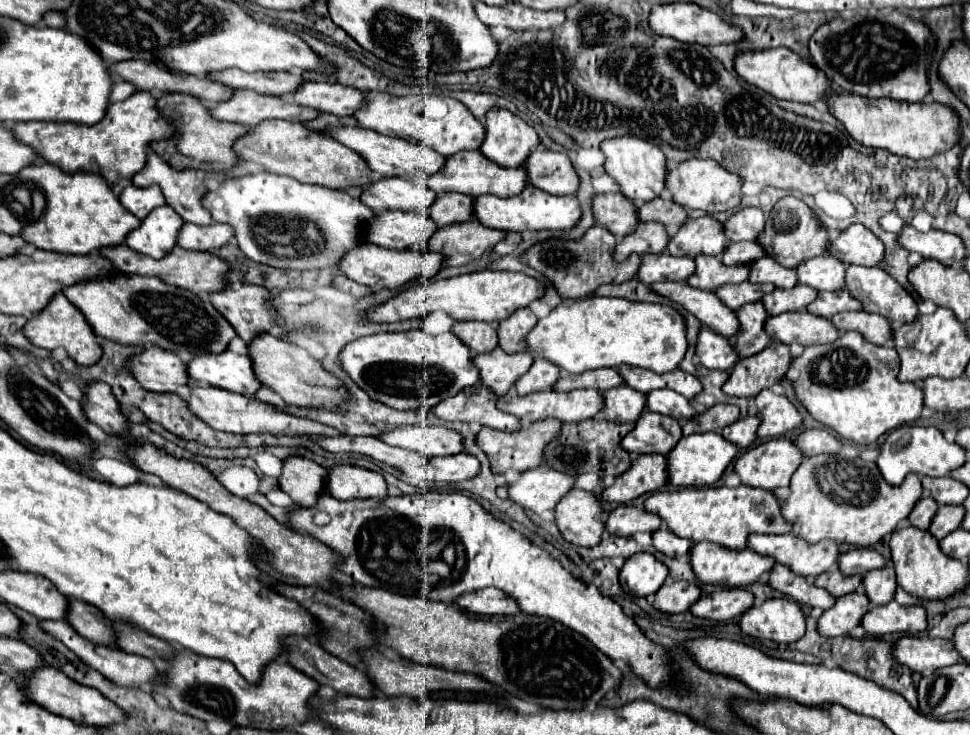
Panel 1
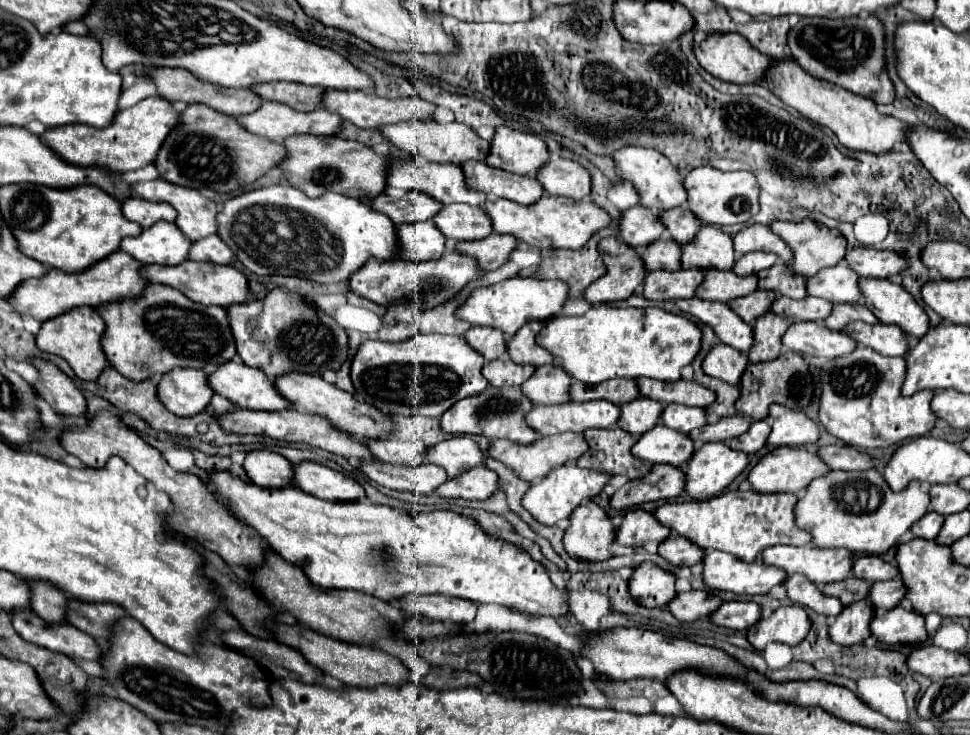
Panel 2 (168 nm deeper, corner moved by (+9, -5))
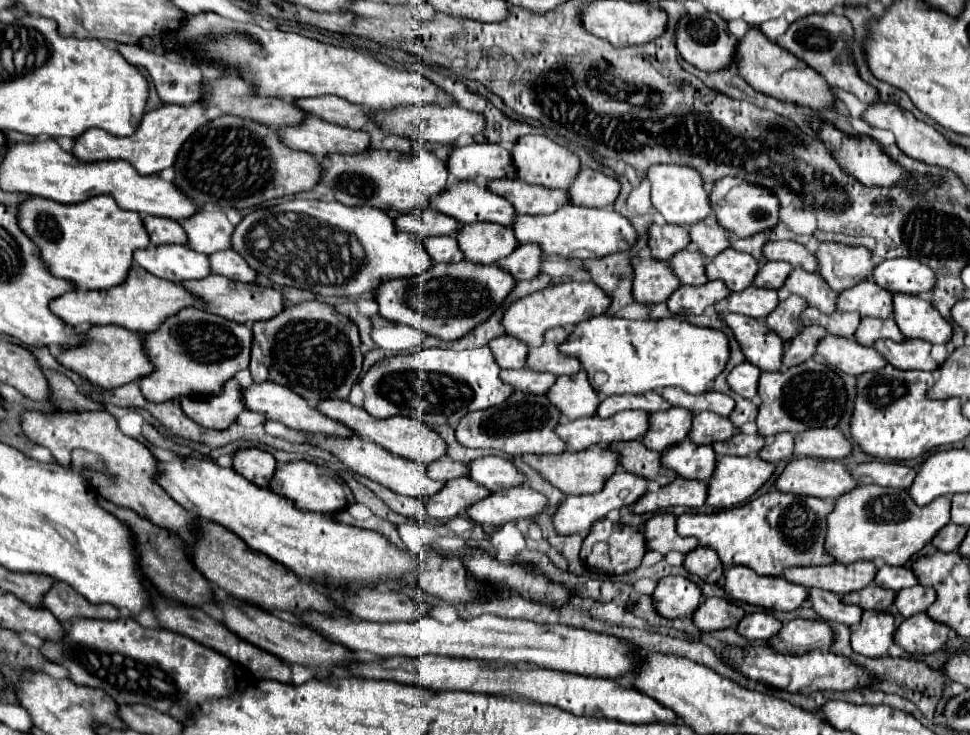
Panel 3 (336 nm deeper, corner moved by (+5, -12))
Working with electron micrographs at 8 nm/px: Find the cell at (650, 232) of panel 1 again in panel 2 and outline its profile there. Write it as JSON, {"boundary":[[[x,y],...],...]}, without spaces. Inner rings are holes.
{"boundary":[[[662,238],[660,242],[652,242],[652,246],[642,250],[642,260],[644,260],[648,272],[682,270],[680,256],[682,256],[682,246],[672,238]]]}

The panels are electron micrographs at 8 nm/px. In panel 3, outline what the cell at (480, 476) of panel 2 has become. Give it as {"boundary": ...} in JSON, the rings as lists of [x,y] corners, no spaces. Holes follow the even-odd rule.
{"boundary":[[[520,485],[520,489],[502,489],[500,493],[488,493],[484,501],[478,501],[468,509],[468,517],[480,525],[500,527],[516,519],[532,519],[546,505],[546,497]]]}

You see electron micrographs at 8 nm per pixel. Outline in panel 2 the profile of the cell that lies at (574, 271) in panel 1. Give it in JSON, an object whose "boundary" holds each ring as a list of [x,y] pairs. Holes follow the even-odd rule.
{"boundary":[[[602,238],[600,254],[608,266],[608,272],[588,286],[586,300],[592,304],[602,304],[630,298],[634,294],[634,286],[642,286],[646,278],[646,268],[640,254],[616,238]]]}

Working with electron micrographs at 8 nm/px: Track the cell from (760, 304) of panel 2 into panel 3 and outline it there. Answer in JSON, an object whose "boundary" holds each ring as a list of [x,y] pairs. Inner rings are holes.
{"boundary":[[[790,295],[784,301],[780,301],[778,307],[768,317],[764,317],[764,325],[768,325],[768,329],[772,329],[778,337],[788,341],[802,327],[800,325],[800,313],[806,307],[808,305],[806,305],[806,301],[802,297]]]}

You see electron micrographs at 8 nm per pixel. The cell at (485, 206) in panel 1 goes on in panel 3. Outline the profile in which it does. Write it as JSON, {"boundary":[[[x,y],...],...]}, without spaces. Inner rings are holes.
{"boundary":[[[564,205],[552,215],[520,215],[516,213],[516,221],[512,223],[516,239],[520,243],[536,243],[546,255],[560,257],[604,257],[616,251],[624,251],[634,245],[636,231],[626,217],[610,209],[588,209],[576,205]]]}

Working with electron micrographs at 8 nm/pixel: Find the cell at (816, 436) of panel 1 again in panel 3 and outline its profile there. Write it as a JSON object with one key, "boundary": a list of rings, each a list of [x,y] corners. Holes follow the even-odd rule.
{"boundary":[[[870,461],[870,463],[860,463],[856,469],[850,469],[852,477],[856,477],[858,485],[882,485],[882,487],[902,487],[908,489],[912,485],[912,479],[916,475],[914,469],[908,469],[902,463],[894,461]]]}

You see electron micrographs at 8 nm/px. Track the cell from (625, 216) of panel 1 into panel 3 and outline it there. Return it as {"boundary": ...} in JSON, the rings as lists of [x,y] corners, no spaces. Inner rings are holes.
{"boundary":[[[652,223],[648,227],[648,249],[650,249],[652,257],[656,257],[660,261],[670,259],[676,251],[688,247],[688,243],[690,243],[688,231],[680,225]]]}

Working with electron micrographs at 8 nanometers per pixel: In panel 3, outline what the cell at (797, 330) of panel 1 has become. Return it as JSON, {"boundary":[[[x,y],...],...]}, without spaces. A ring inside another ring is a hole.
{"boundary":[[[830,333],[820,339],[820,345],[816,345],[816,355],[822,357],[826,365],[850,375],[878,371],[886,365],[876,349],[860,345],[852,337],[836,337]]]}

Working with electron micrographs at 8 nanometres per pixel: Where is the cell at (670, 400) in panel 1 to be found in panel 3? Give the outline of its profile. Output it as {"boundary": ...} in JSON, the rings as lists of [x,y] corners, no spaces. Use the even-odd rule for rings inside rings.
{"boundary":[[[702,411],[692,417],[692,429],[688,431],[688,439],[696,445],[726,441],[736,433],[736,427],[722,415]]]}

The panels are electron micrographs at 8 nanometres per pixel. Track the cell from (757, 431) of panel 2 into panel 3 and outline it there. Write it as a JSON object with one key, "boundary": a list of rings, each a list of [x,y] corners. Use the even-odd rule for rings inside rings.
{"boundary":[[[778,433],[776,437],[766,441],[766,445],[758,453],[758,457],[764,461],[770,461],[770,463],[778,463],[780,459],[788,459],[792,455],[792,447],[794,447],[794,435]]]}

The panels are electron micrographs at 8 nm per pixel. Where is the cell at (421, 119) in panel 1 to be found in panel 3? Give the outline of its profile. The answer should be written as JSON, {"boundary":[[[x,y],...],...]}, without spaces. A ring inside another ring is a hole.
{"boundary":[[[472,143],[466,147],[454,147],[450,151],[446,165],[452,179],[492,181],[514,175],[510,153],[500,145],[490,143]]]}

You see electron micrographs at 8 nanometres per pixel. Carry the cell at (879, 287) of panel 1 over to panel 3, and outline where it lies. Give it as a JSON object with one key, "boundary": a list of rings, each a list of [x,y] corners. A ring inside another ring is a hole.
{"boundary":[[[906,293],[892,295],[892,317],[906,339],[924,339],[928,343],[946,343],[952,325],[924,299]]]}

